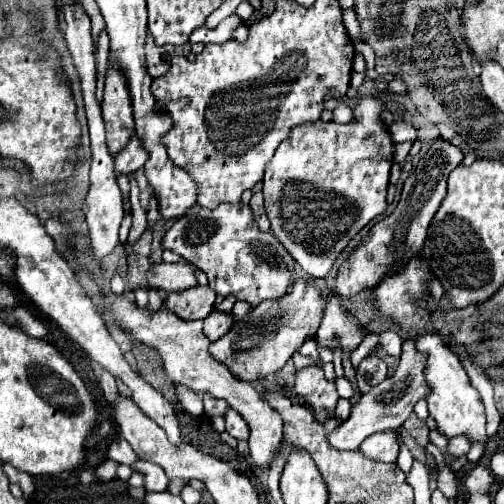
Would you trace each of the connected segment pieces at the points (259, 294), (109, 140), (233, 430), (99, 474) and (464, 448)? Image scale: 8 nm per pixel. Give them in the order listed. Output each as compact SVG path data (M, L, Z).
M242 202L220 204L214 210L200 206L192 208L190 214L176 220L176 224L166 232L162 244L184 260L196 264L208 276L208 286L216 294L234 294L236 300L246 300L252 306L268 298L276 300L284 296L290 288L296 266L272 232L260 232L250 206Z
M108 60L102 116L106 124L106 144L112 154L118 154L132 134L134 122L130 102L128 86L124 86L124 74L120 74L120 70L112 70L112 60Z
M230 408L230 410L224 414L224 420L226 420L226 432L228 432L230 436L234 436L236 440L246 440L246 438L248 438L248 434L250 434L248 424L244 422L244 418L242 418L240 414L236 414L236 410Z
M104 460L98 468L96 468L96 478L100 480L100 482L110 482L114 476L116 476L116 462L112 462L112 460Z
M466 436L448 438L448 446L446 446L448 456L464 456L468 450L470 450L470 442L466 440Z

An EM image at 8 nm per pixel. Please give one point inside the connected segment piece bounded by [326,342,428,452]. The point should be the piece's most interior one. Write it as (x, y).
(386, 406)

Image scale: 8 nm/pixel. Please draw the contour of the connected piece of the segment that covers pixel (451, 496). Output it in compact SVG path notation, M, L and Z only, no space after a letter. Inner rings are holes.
M444 462L444 468L438 472L438 490L448 498L448 500L456 500L458 498L458 484L456 484L456 474L450 466L450 462Z

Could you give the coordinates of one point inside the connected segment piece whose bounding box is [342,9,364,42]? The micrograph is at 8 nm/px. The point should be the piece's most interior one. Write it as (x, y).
(350, 22)

